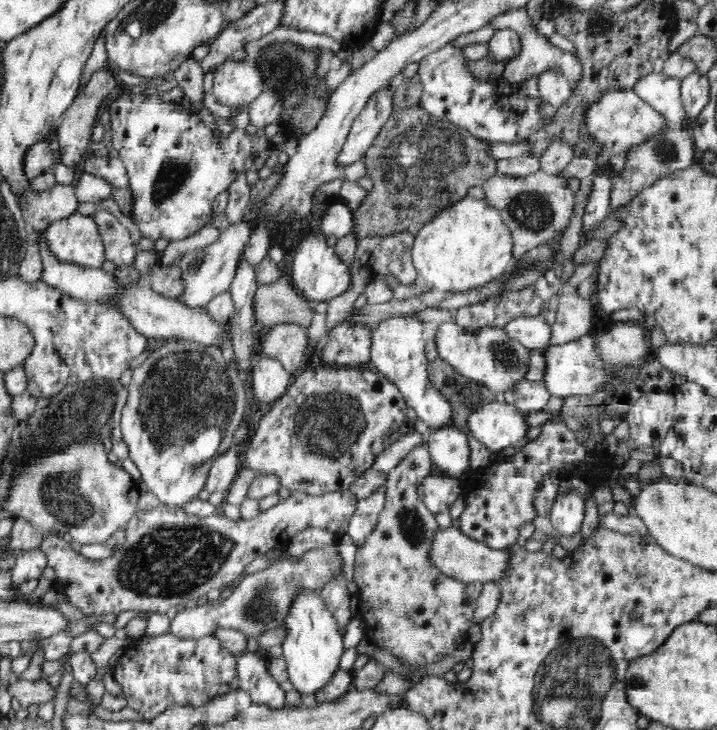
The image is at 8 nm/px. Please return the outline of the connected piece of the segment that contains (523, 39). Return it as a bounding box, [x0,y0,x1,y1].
[490,5,582,88]

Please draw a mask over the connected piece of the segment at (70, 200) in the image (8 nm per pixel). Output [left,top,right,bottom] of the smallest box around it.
[18,185,78,231]

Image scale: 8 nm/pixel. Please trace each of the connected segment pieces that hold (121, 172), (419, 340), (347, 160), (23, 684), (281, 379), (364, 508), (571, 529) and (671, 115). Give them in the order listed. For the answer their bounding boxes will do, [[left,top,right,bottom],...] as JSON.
[[81,156,131,189],[368,316,452,430],[336,86,392,169],[8,680,58,708],[252,355,292,404],[347,486,384,547],[549,494,586,537],[633,72,687,129]]

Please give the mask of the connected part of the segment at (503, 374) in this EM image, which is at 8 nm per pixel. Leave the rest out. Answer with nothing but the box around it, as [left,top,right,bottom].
[436,321,530,398]

